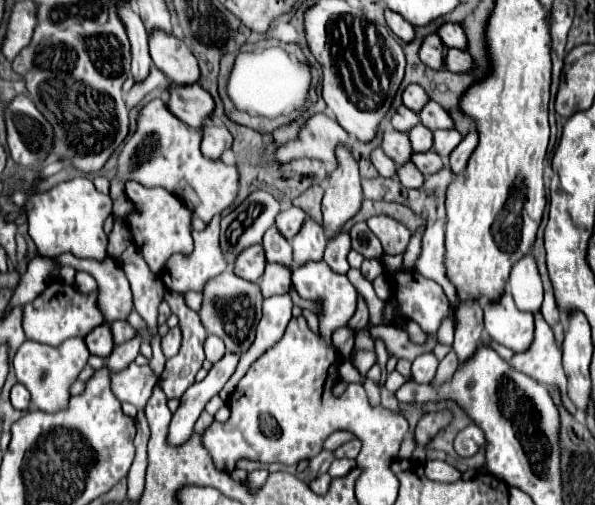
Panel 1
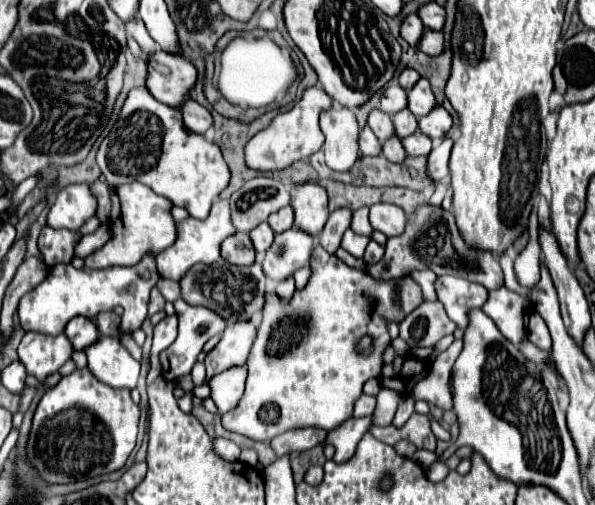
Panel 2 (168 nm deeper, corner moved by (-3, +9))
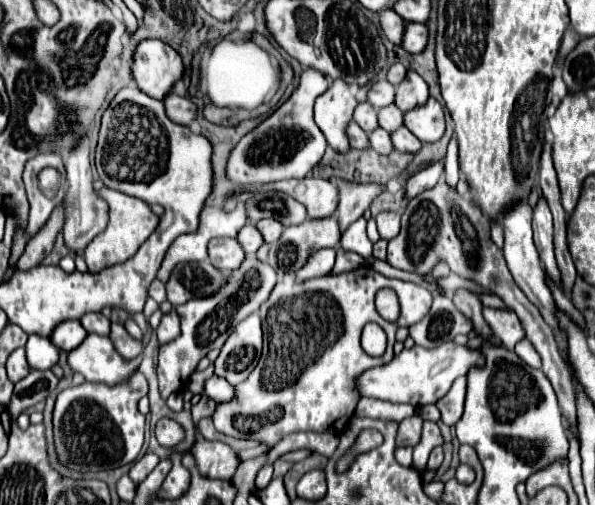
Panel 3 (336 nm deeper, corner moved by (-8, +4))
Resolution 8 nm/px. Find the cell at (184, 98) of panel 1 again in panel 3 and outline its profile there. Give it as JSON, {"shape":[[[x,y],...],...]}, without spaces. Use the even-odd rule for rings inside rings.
{"shape":[[[146,39],[134,53],[132,73],[138,87],[146,95],[162,101],[172,91],[176,81],[184,77],[184,63],[182,57],[166,43]]]}

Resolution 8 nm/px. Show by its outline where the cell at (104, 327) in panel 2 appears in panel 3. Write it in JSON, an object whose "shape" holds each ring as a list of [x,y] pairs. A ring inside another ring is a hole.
{"shape":[[[86,313],[80,323],[88,333],[98,333],[98,335],[110,335],[110,319],[104,317],[102,313]]]}

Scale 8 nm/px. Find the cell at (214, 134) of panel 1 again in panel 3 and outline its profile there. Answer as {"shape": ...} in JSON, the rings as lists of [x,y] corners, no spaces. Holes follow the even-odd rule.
{"shape":[[[170,93],[164,101],[166,105],[166,113],[172,121],[176,121],[178,125],[190,125],[192,121],[196,121],[196,113],[198,113],[198,107],[186,99],[186,97],[178,97],[176,93]]]}

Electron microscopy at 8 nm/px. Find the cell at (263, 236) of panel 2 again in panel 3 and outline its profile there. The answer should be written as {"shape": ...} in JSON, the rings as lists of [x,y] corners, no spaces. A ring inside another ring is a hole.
{"shape":[[[246,225],[240,233],[238,233],[238,241],[242,243],[246,255],[256,255],[256,251],[262,247],[264,239],[260,235],[260,231],[256,231],[256,227],[252,225]]]}

